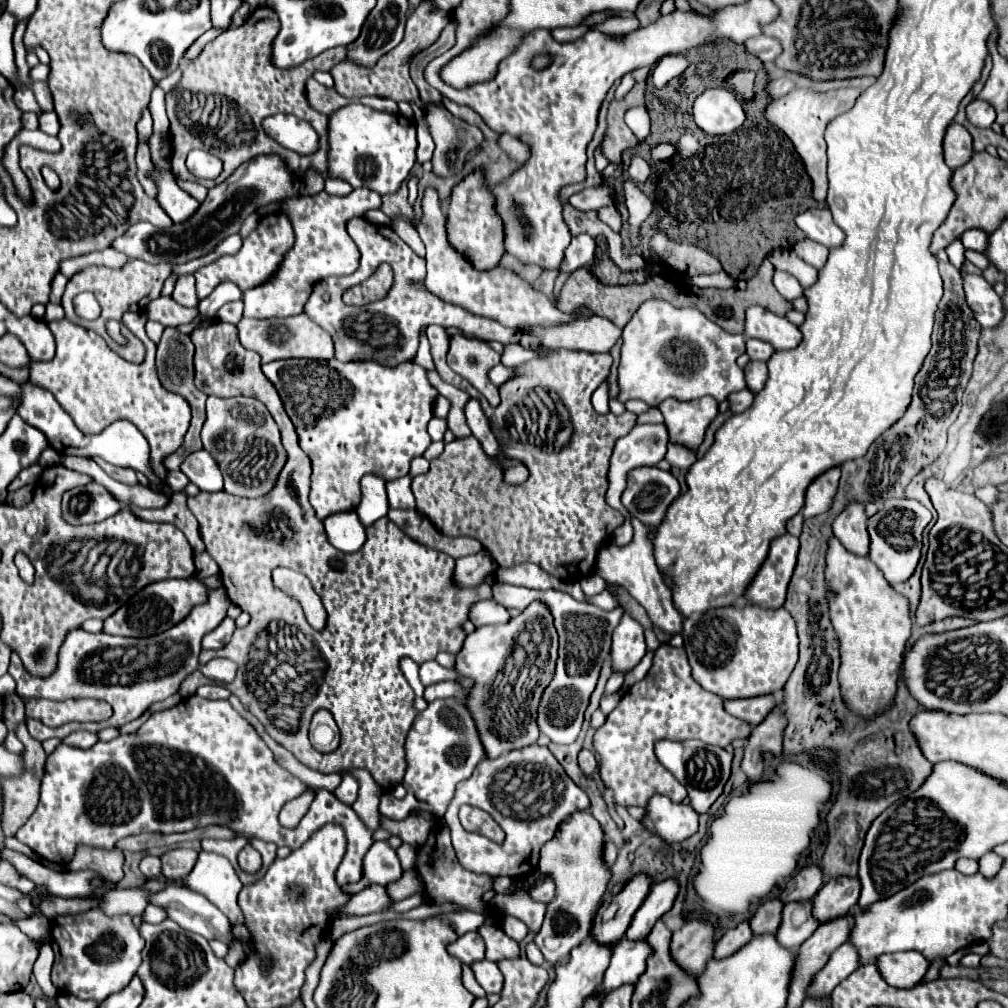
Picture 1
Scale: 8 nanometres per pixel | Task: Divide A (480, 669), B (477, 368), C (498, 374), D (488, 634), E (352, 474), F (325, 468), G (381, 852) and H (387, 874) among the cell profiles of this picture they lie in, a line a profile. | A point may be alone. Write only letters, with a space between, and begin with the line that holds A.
A D
B
C
E F
G H

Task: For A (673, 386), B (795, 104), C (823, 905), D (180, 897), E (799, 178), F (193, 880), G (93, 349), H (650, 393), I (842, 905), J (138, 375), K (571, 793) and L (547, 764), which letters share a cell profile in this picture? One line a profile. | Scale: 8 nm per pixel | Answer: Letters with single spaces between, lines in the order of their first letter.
A H
B
C I
D
E
F
G J
K L

